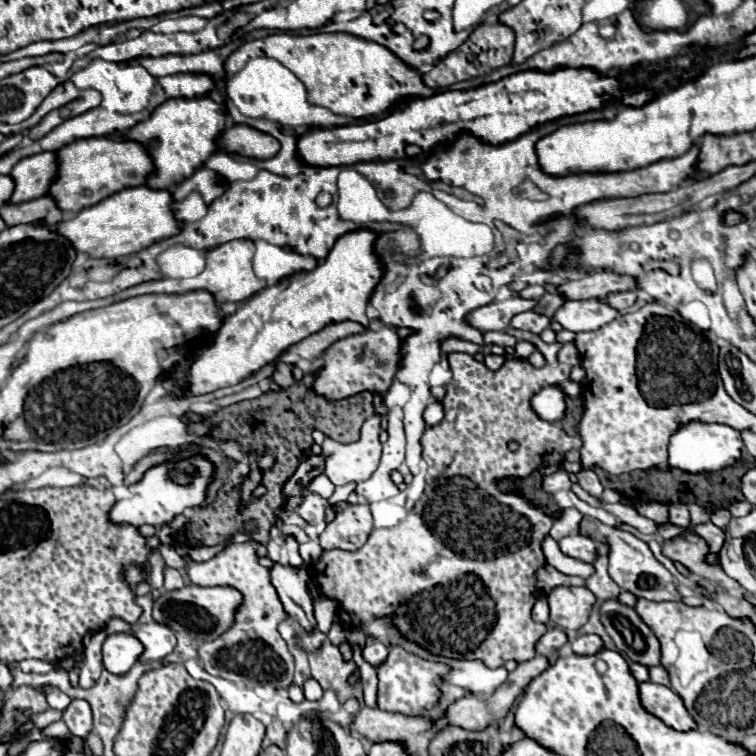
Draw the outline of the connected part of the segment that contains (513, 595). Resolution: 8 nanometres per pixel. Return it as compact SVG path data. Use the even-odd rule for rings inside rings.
M568 342L558 352L556 366L546 364L544 368L536 368L528 360L508 358L502 368L490 370L464 352L450 352L448 362L452 382L442 400L446 420L438 428L428 428L422 436L422 458L428 464L424 496L398 526L372 530L368 542L356 552L322 552L314 568L310 566L308 570L310 576L314 572L314 582L322 586L324 596L336 600L342 610L356 614L360 622L392 614L402 634L430 648L434 654L478 658L488 668L498 668L506 660L526 662L534 658L534 644L546 632L544 624L536 624L530 618L530 610L538 598L536 570L546 564L542 542L552 528L548 514L518 494L500 492L498 482L502 478L526 478L540 466L550 464L552 458L560 466L566 452L580 448L582 442L576 436L568 436L558 424L542 420L530 404L532 396L546 386L558 386L566 396L576 398L580 384L572 382L570 370L580 364L580 356L576 346ZM508 440L518 440L518 452L508 450Z

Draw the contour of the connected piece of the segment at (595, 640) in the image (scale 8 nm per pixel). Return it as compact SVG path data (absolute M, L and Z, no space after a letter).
M586 634L586 636L578 636L574 642L572 642L572 650L576 654L582 654L582 656L590 656L590 654L596 654L604 648L600 636L596 634Z

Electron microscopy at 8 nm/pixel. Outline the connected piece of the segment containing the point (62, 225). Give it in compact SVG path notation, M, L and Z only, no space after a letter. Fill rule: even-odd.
M148 186L126 188L126 192L108 196L106 200L102 200L102 204L84 208L76 218L58 222L56 232L68 238L78 252L86 252L92 258L114 260L148 248L154 242L176 236L180 232L180 222L174 216L172 204L174 198L168 190L154 190Z

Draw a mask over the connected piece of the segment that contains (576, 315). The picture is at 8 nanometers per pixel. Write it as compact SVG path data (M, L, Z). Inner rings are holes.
M588 298L588 300L566 300L562 308L558 308L558 312L552 316L552 320L562 324L570 332L590 332L612 322L618 314L620 312L610 304L598 298Z

